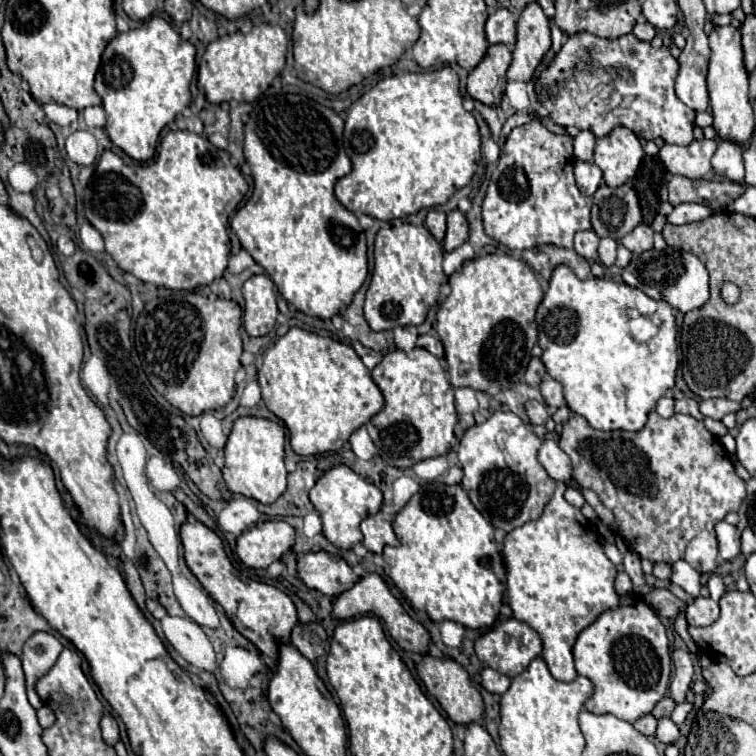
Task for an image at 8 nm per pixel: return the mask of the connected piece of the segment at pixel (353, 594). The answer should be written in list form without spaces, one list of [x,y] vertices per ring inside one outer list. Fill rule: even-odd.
[[[365,574],[361,576],[349,590],[341,592],[339,596],[333,598],[333,618],[337,620],[347,620],[347,618],[353,618],[353,616],[359,616],[359,614],[371,614],[371,616],[377,616],[383,626],[387,628],[387,632],[391,634],[391,638],[403,648],[403,650],[409,650],[409,652],[417,652],[417,654],[425,654],[427,652],[427,644],[431,642],[427,630],[415,622],[405,610],[403,606],[399,604],[399,600],[389,592],[387,584],[383,582],[383,578],[379,574]]]

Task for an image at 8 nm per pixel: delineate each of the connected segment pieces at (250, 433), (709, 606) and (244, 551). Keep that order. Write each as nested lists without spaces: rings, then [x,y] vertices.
[[[239,418],[233,422],[225,446],[223,478],[233,494],[243,494],[261,504],[273,504],[287,490],[287,468],[285,468],[285,430],[277,422],[265,418]]]
[[[695,598],[685,610],[689,626],[709,626],[719,618],[719,604],[711,598]]]
[[[261,522],[237,538],[237,556],[249,568],[267,568],[279,560],[295,542],[295,530],[283,522]]]

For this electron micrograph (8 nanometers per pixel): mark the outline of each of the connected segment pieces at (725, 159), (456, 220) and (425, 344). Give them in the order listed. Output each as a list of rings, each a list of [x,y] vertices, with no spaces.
[[[719,140],[719,148],[717,148],[711,164],[713,164],[715,174],[725,176],[725,180],[743,182],[743,178],[745,178],[741,146],[735,140]]]
[[[455,208],[447,214],[447,236],[443,240],[443,246],[445,246],[445,252],[449,250],[455,250],[457,246],[461,246],[469,236],[469,224],[467,224],[467,218],[465,214]]]
[[[419,334],[419,338],[417,338],[417,346],[429,350],[429,352],[435,354],[437,358],[443,356],[443,344],[441,344],[441,340],[435,338],[435,336],[431,336],[431,334]]]

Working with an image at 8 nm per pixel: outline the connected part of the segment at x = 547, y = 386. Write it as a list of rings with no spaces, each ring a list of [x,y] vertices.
[[[545,376],[543,382],[539,384],[539,390],[541,390],[541,396],[545,400],[545,404],[551,408],[551,410],[557,410],[559,406],[565,404],[565,398],[563,398],[563,386],[553,380],[551,376]]]

